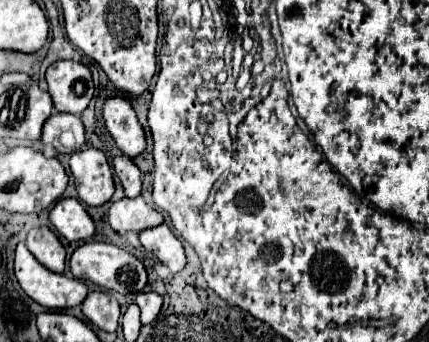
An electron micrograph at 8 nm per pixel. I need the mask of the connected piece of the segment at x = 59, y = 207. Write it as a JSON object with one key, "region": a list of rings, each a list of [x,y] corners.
{"region":[[[63,198],[59,200],[53,210],[49,212],[49,220],[55,226],[55,230],[67,238],[69,242],[75,240],[89,240],[95,232],[95,224],[81,206],[79,200]]]}

